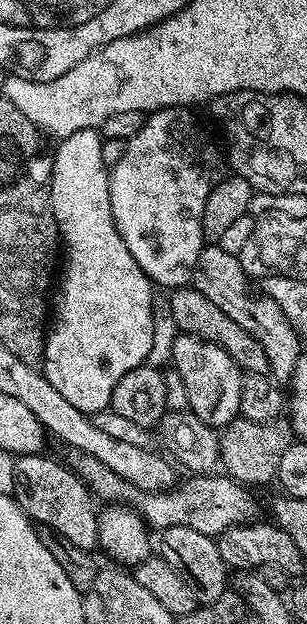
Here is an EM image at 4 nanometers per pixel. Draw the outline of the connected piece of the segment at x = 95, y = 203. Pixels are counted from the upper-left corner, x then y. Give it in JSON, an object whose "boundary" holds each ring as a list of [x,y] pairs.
{"boundary":[[[80,129],[71,135],[60,138],[56,142],[57,154],[52,154],[53,162],[53,178],[49,184],[49,198],[51,199],[51,207],[55,215],[55,223],[59,234],[60,244],[63,246],[63,261],[65,257],[65,266],[60,266],[59,281],[61,277],[61,294],[57,297],[57,326],[48,330],[45,339],[45,356],[43,358],[43,372],[46,379],[51,383],[51,387],[55,387],[55,391],[59,391],[59,395],[63,395],[63,399],[67,399],[67,403],[79,407],[79,411],[88,413],[101,413],[103,410],[110,408],[111,395],[115,391],[115,383],[119,383],[119,379],[123,379],[123,375],[127,375],[127,371],[131,371],[135,367],[146,364],[149,360],[149,352],[153,346],[153,306],[155,298],[155,286],[150,281],[143,270],[139,267],[139,263],[135,263],[135,255],[131,255],[131,251],[127,251],[127,243],[123,243],[123,235],[119,235],[119,227],[115,227],[115,219],[111,211],[111,191],[109,190],[109,170],[110,166],[103,163],[101,146],[103,138],[97,129]]]}

